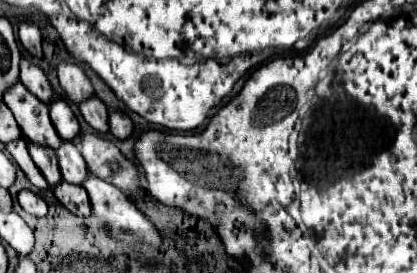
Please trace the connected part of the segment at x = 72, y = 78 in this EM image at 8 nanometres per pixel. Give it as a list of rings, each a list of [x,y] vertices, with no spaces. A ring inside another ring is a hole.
[[[61,61],[57,75],[59,75],[61,89],[73,103],[81,103],[93,95],[91,81],[75,61]]]

